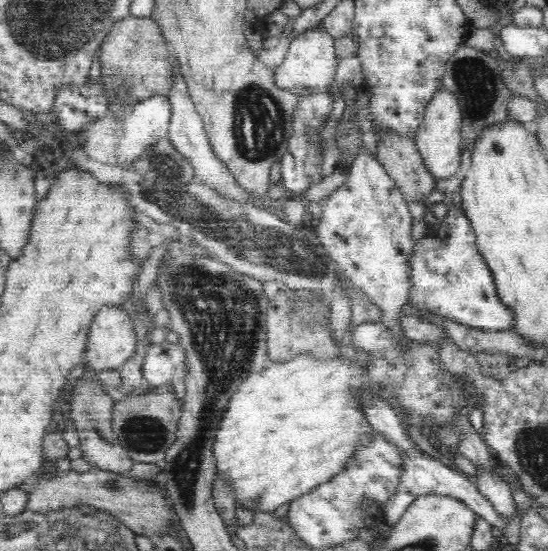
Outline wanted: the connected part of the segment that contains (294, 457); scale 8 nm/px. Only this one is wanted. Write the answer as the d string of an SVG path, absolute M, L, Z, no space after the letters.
M308 351L289 362L271 361L261 372L248 374L228 402L213 445L216 472L230 482L236 504L253 514L277 510L340 473L365 440L379 435L367 421L363 400L361 410L355 400L361 386L371 392L369 372L361 364L316 358Z

